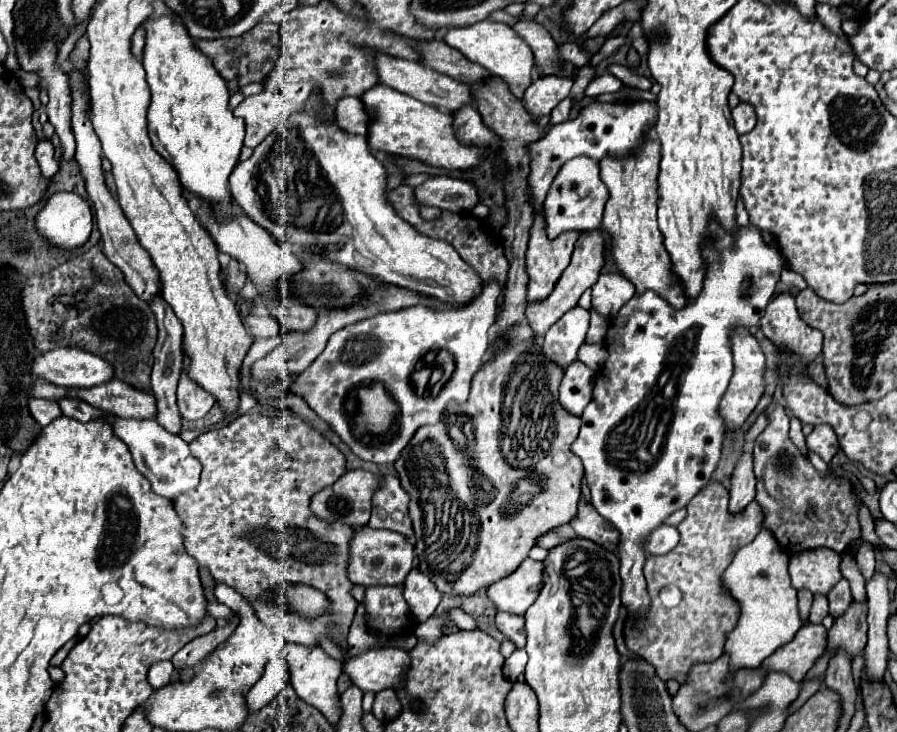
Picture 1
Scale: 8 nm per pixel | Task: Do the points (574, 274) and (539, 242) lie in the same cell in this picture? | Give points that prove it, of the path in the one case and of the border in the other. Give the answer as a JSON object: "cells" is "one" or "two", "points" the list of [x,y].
{"cells":"two","points":[[528,302],[546,299],[554,291],[555,283],[557,283],[563,271],[569,266],[575,243],[581,238],[583,231]]}

